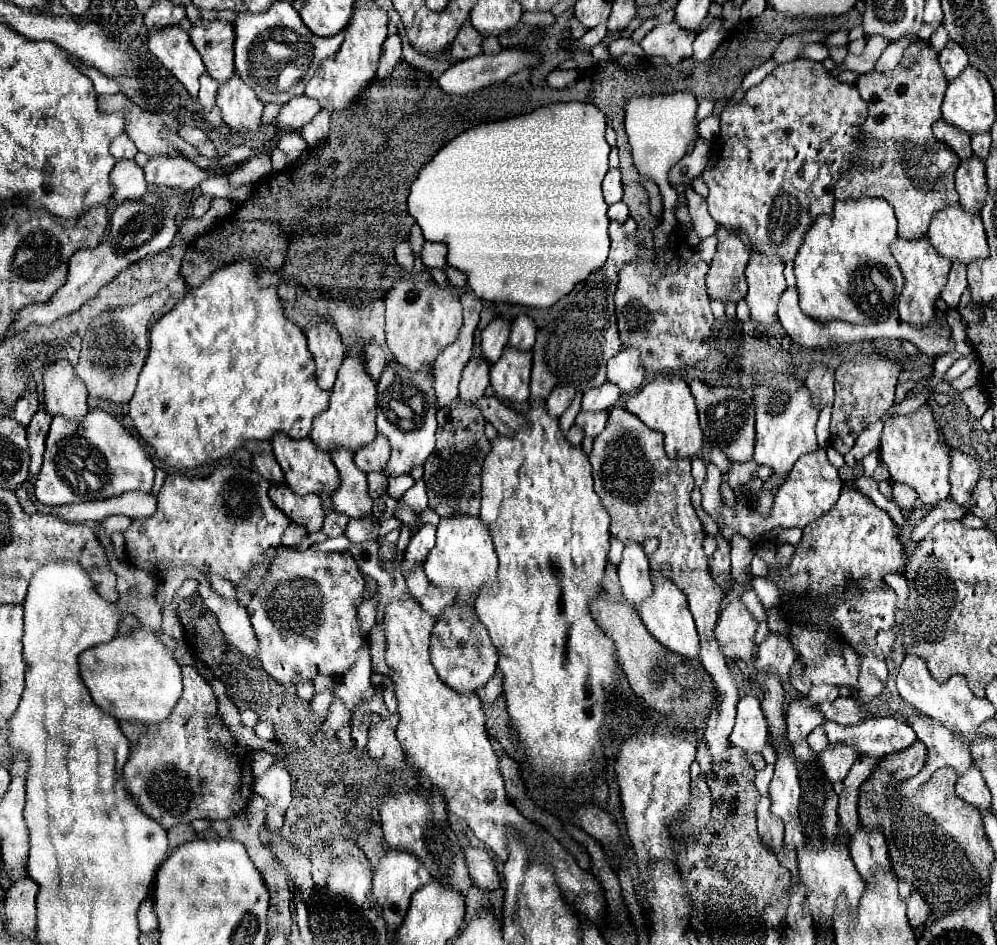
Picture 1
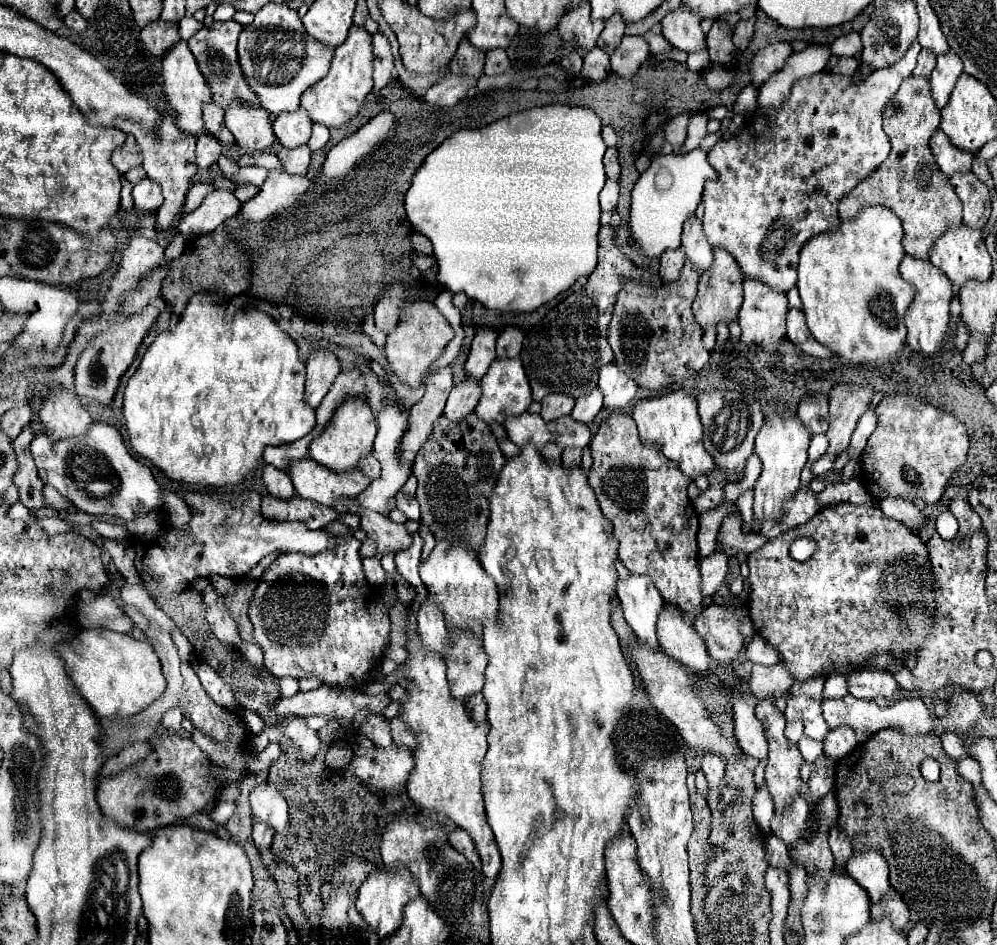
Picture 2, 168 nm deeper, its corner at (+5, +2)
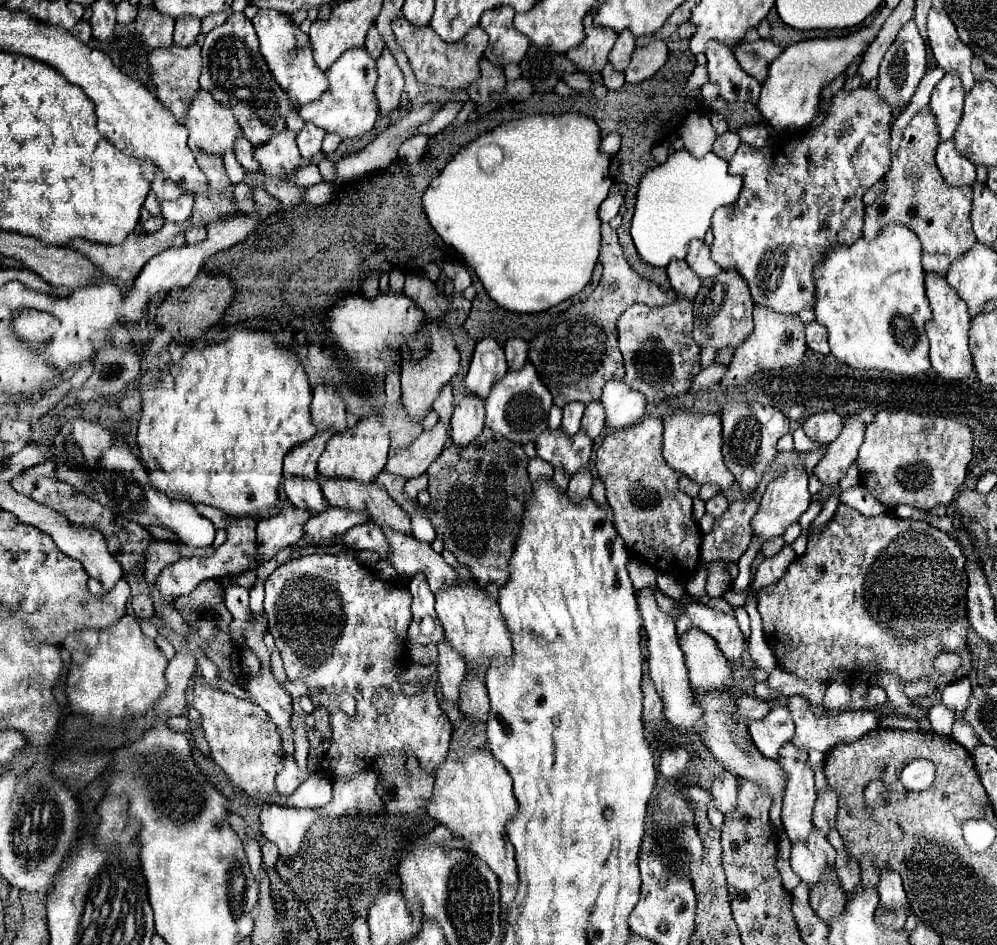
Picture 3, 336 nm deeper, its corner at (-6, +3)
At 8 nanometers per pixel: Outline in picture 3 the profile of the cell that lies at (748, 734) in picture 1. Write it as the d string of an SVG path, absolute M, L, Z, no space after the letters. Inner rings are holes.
M776 706L766 718L752 720L748 724L748 732L762 756L778 758L778 750L782 748L782 744L790 742L794 736L794 722L786 708Z

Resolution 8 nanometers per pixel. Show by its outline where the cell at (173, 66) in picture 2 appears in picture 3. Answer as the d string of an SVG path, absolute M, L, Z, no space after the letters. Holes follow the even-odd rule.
M200 90L198 98L188 110L186 124L188 128L188 146L192 152L204 152L222 156L228 150L234 150L236 136L240 136L240 126L228 110L228 106L218 104L212 96Z

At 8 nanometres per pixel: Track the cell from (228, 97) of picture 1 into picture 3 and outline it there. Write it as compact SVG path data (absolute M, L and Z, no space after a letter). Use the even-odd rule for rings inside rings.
M286 128L268 144L254 148L254 158L260 162L264 174L276 176L278 180L286 182L288 176L300 168L300 152L296 146L296 134Z

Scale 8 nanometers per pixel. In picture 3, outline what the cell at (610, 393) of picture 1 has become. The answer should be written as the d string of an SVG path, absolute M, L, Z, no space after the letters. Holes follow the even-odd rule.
M594 402L594 404L588 404L586 410L584 410L584 416L582 416L582 430L592 438L596 440L602 432L606 424L606 418L604 418L604 406L600 402Z

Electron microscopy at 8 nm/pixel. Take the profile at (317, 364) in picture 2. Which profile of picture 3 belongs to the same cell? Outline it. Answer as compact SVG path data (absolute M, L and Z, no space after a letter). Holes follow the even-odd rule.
M330 384L314 388L312 398L312 424L318 428L318 432L334 428L334 434L346 432L346 410L342 396L334 392Z

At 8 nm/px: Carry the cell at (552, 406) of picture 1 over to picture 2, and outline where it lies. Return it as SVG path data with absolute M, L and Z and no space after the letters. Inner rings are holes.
M553 393L549 397L545 397L545 401L541 401L541 417L545 421L553 421L559 419L563 415L569 415L571 409L575 405L575 399L569 395L561 395L561 393Z

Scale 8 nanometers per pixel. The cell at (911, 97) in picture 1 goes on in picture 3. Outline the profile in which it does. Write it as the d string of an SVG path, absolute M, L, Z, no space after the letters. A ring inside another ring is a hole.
M922 108L904 130L900 150L888 170L886 190L864 212L864 238L874 240L888 224L902 224L910 228L922 242L922 266L928 274L946 276L950 264L964 256L976 236L970 224L972 188L948 188L934 164L934 150L938 146L936 118L930 108Z

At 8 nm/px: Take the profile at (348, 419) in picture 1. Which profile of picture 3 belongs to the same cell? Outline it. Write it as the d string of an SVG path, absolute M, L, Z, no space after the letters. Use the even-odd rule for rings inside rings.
M368 416L360 420L354 428L340 436L332 436L324 454L318 460L318 476L320 478L350 478L358 482L374 482L376 476L384 470L388 460L388 428L382 424L380 418Z

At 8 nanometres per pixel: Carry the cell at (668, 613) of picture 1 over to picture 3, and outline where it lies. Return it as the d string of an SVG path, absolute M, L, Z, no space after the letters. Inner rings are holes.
M690 628L680 638L680 648L686 658L690 684L698 694L722 690L730 682L730 664L708 634Z

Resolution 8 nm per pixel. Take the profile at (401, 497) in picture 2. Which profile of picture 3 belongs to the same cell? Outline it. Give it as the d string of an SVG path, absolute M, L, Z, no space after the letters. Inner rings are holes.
M420 506L420 508L416 510L416 514L412 516L412 534L414 534L414 538L418 538L420 542L428 542L428 544L432 544L432 540L436 538L434 528L432 528L428 516L424 516L424 508L422 508L422 506Z

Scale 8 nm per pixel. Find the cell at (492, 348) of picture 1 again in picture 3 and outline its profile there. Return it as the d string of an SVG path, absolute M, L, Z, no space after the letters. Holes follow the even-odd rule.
M484 338L476 344L468 374L464 376L462 384L468 394L486 398L496 380L502 380L506 372L508 366L502 346L492 338Z

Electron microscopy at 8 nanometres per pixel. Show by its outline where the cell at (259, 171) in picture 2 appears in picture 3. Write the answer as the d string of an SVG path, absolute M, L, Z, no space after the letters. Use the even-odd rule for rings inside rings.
M308 164L308 166L304 166L304 168L298 168L296 174L294 174L290 180L292 180L296 186L306 188L306 186L312 186L312 184L322 182L322 176L320 176L320 172L318 172L318 166Z

